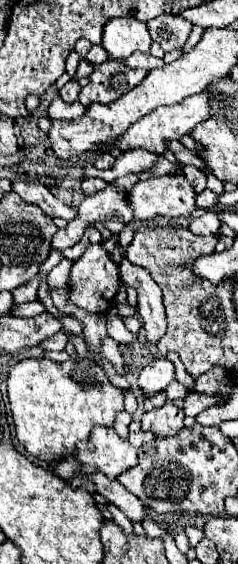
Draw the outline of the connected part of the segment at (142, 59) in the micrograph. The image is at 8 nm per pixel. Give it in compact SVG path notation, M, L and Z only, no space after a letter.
M134 53L130 59L126 59L124 63L128 65L128 67L138 67L138 69L152 69L154 65L152 65L152 55L150 53Z

